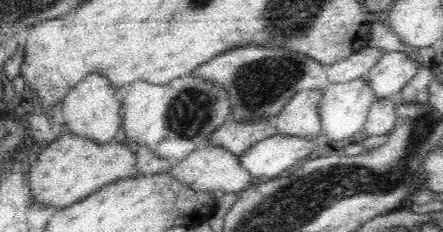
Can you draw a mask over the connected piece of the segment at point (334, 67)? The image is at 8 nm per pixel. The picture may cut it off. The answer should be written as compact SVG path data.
M367 45L348 58L330 64L330 68L325 72L327 79L336 84L364 77L384 53L384 49L380 47Z

